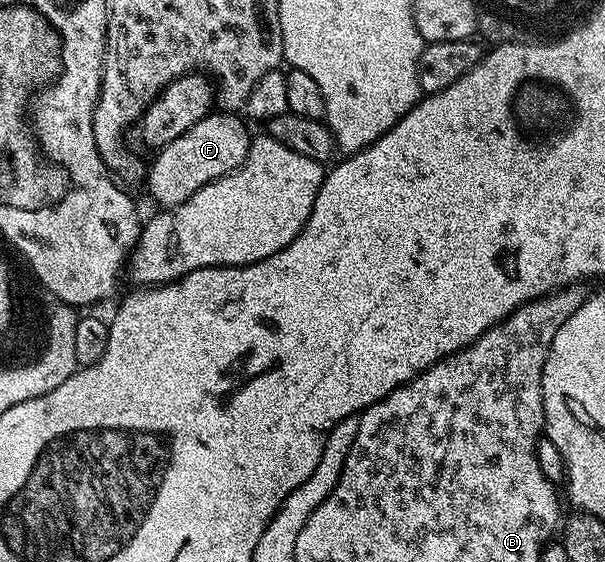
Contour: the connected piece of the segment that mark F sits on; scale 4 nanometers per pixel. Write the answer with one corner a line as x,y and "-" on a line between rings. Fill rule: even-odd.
214,110
195,122
195,126
187,130
187,134
175,138
175,142
165,145
154,155
157,157
153,164
151,160
147,168
147,185
153,191
154,198
161,203
158,205
162,209
179,206
212,180
219,180
229,172
236,172
237,167
245,163
251,147
250,125
238,116

